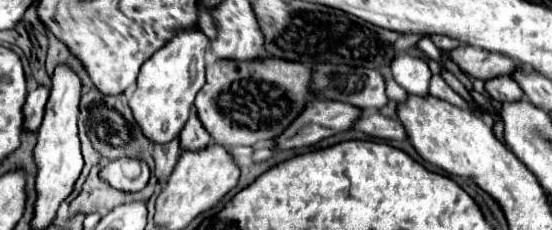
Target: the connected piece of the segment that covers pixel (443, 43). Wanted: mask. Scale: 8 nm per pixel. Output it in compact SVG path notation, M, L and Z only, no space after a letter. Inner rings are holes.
M430 35L430 39L432 39L432 43L434 43L436 47L440 47L440 49L446 49L446 51L452 51L452 49L460 47L460 43L458 43L456 39L450 39L450 37L440 37L440 35Z

